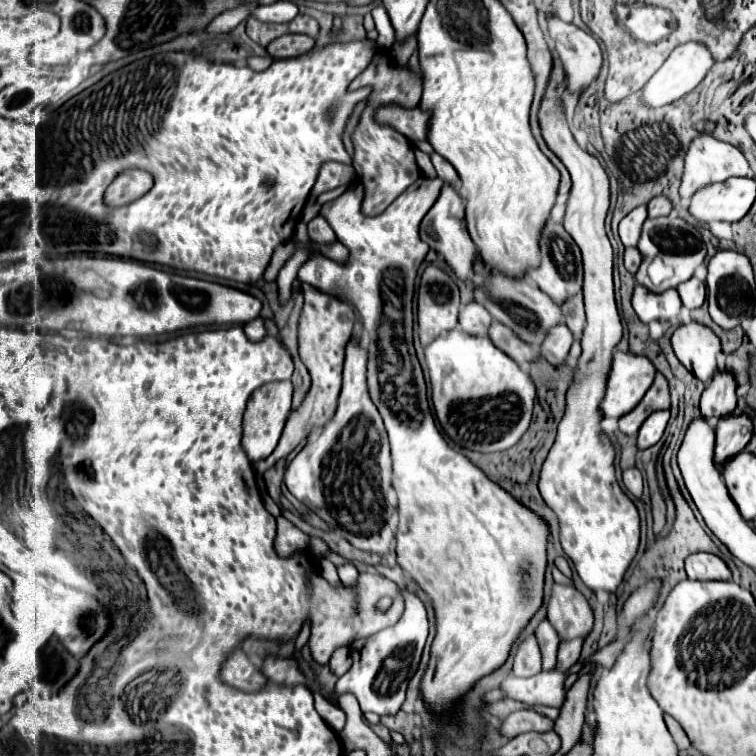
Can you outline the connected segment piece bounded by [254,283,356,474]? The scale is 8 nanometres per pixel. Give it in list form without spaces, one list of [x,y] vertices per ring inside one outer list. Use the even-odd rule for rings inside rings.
[[[302,284],[302,291],[304,304],[302,314],[300,314],[300,324],[298,324],[298,354],[310,372],[312,386],[310,386],[306,398],[302,400],[302,404],[290,414],[274,452],[264,460],[254,462],[254,470],[258,474],[264,474],[268,468],[272,468],[272,464],[276,464],[276,460],[288,456],[316,426],[320,428],[332,418],[332,414],[336,410],[340,386],[342,386],[344,346],[352,334],[352,326],[356,320],[354,310],[346,302],[338,300],[336,296],[330,296],[326,292],[318,292],[309,284]]]

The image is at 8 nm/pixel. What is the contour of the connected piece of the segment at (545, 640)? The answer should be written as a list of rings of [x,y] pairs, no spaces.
[[[544,620],[538,630],[536,630],[536,640],[540,644],[540,652],[542,652],[542,670],[552,670],[556,666],[556,652],[558,652],[558,644],[560,638],[556,634],[556,630],[550,626],[548,620]]]

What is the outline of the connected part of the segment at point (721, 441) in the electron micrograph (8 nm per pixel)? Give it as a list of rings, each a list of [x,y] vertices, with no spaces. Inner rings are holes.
[[[730,414],[716,424],[716,462],[722,466],[724,460],[744,450],[752,438],[752,420],[746,414]]]

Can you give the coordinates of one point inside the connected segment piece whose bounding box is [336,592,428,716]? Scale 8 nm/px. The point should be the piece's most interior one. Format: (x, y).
(383, 665)

